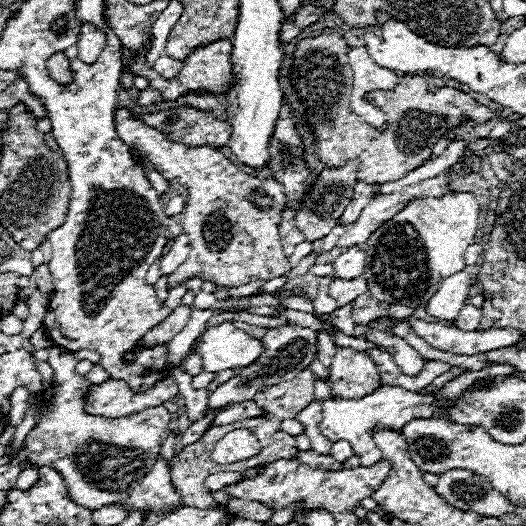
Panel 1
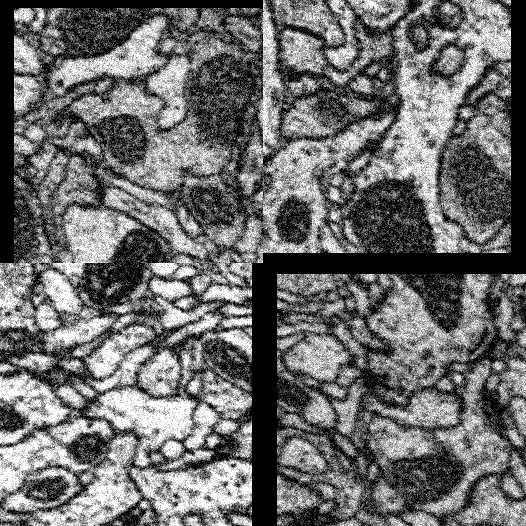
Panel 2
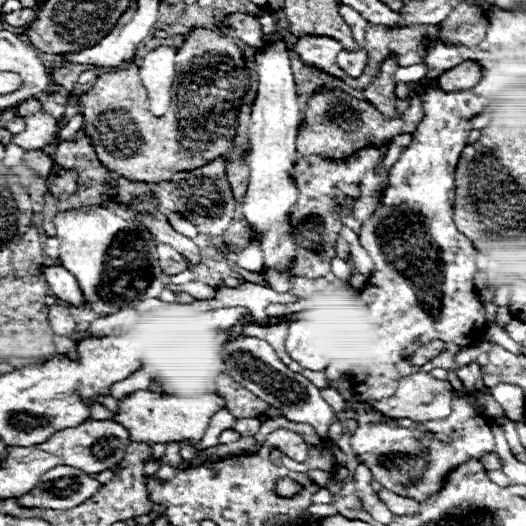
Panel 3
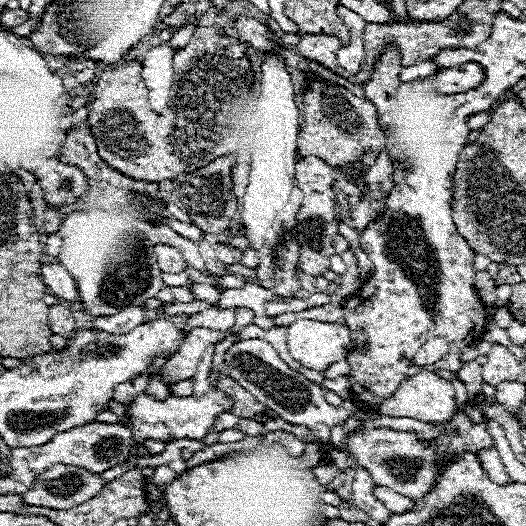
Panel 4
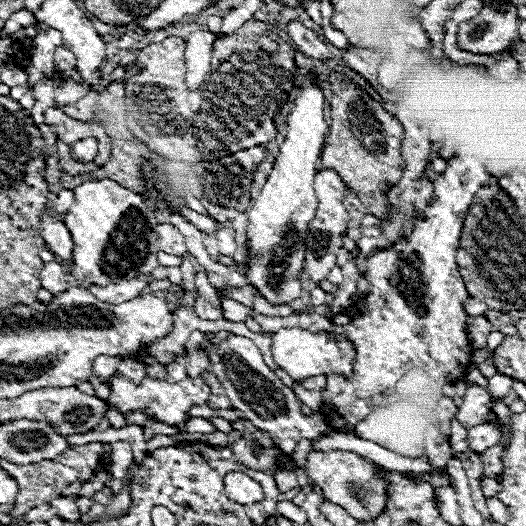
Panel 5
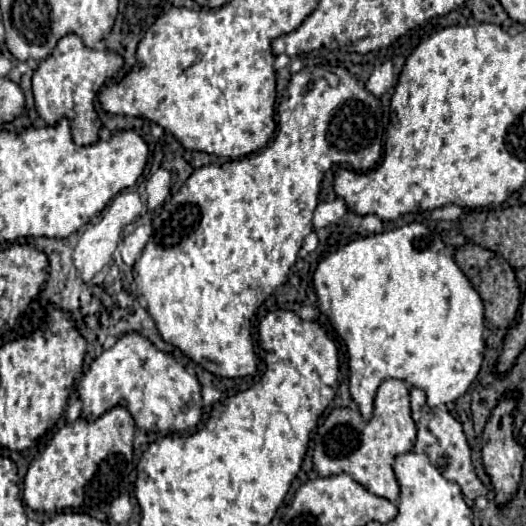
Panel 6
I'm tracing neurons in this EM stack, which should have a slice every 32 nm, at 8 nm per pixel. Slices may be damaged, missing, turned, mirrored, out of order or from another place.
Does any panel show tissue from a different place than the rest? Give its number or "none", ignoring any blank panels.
6

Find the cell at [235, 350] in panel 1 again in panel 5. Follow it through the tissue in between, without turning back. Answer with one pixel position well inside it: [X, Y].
[301, 353]

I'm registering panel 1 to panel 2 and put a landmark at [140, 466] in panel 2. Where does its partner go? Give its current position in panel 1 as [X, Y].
[373, 467]

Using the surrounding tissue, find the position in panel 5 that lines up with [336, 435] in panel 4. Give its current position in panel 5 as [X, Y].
[300, 446]

